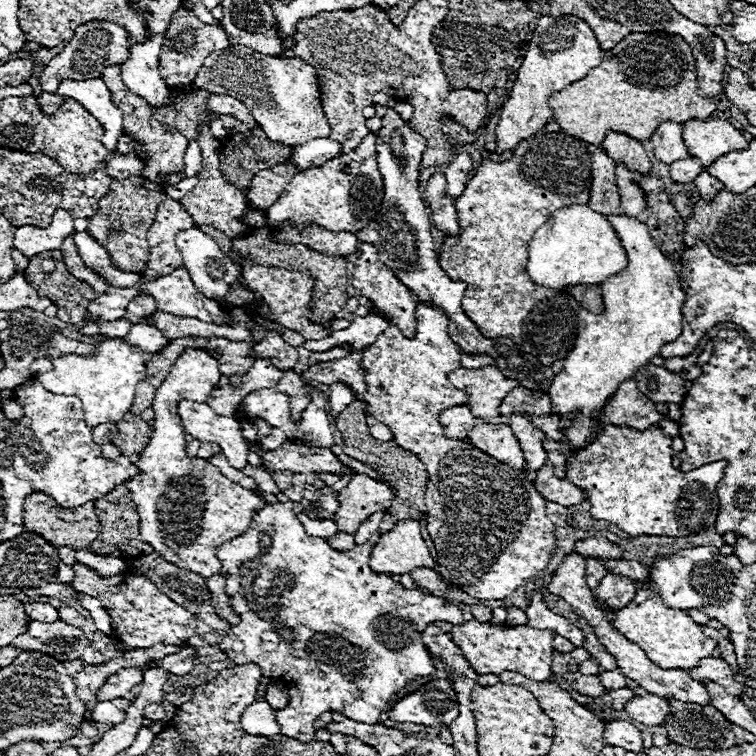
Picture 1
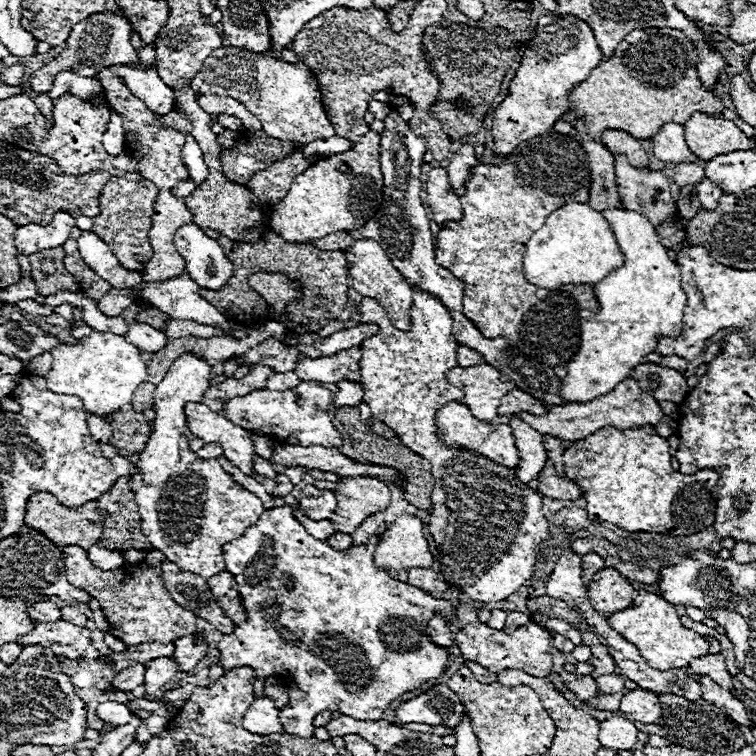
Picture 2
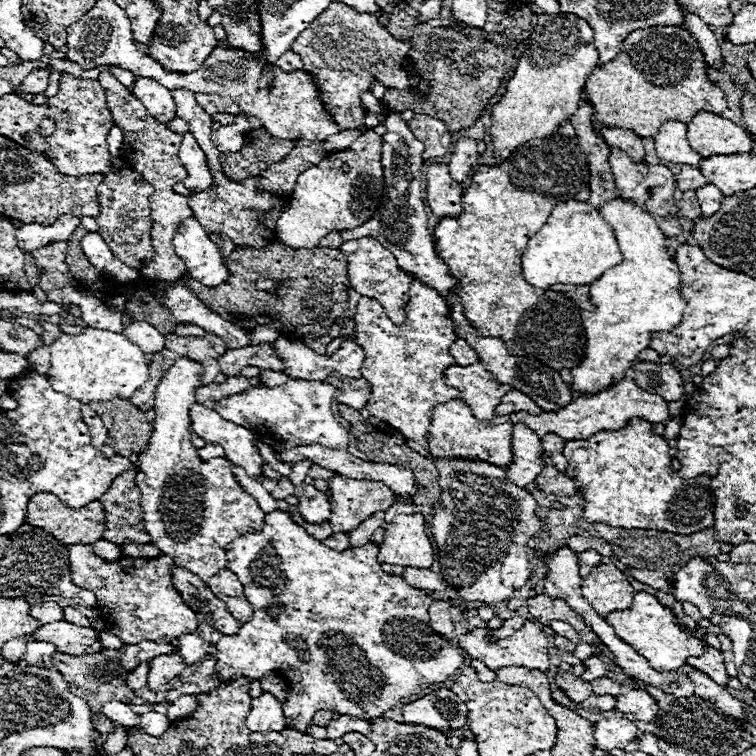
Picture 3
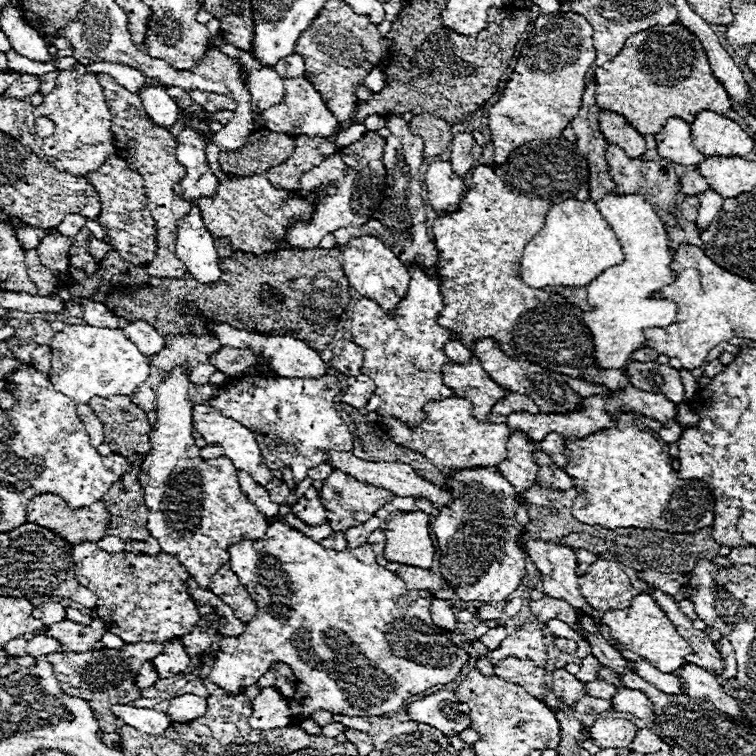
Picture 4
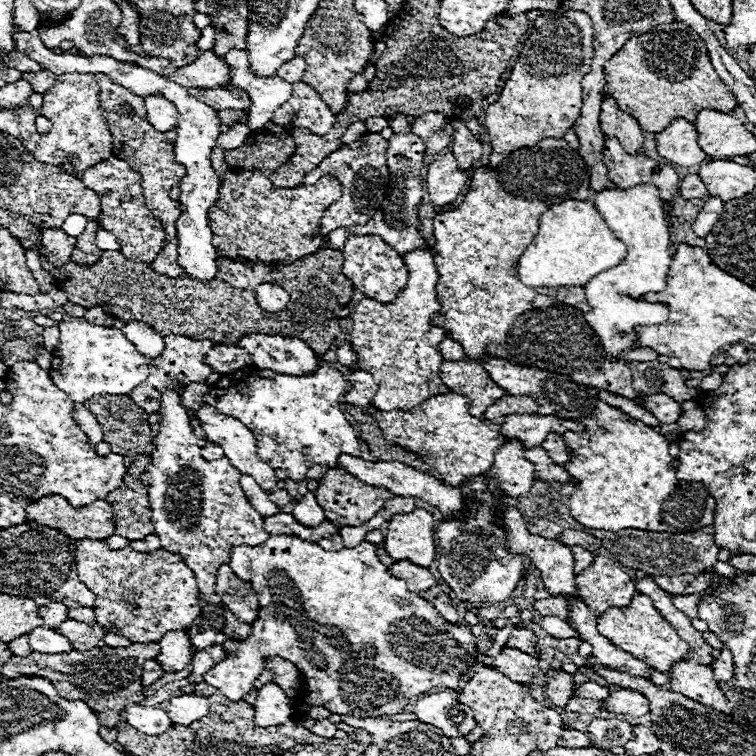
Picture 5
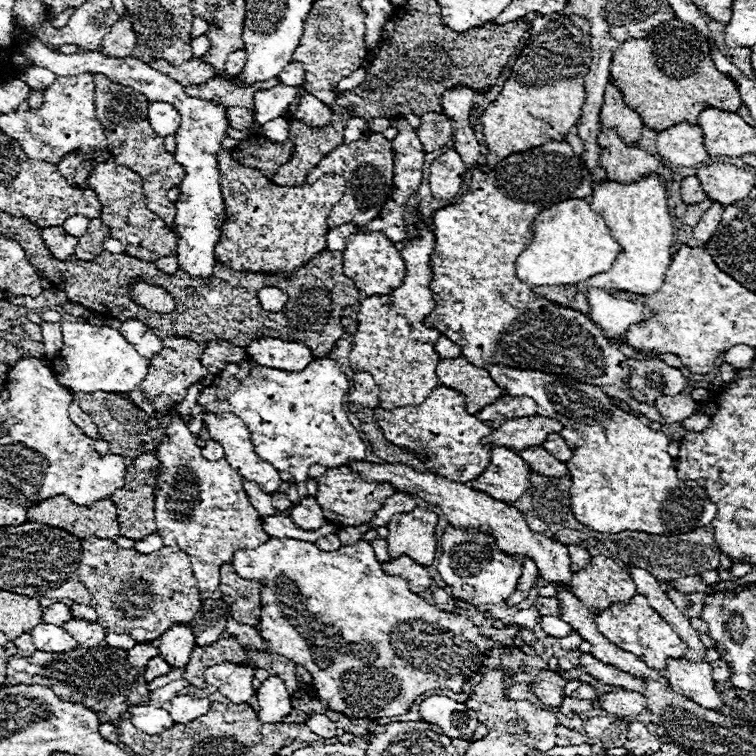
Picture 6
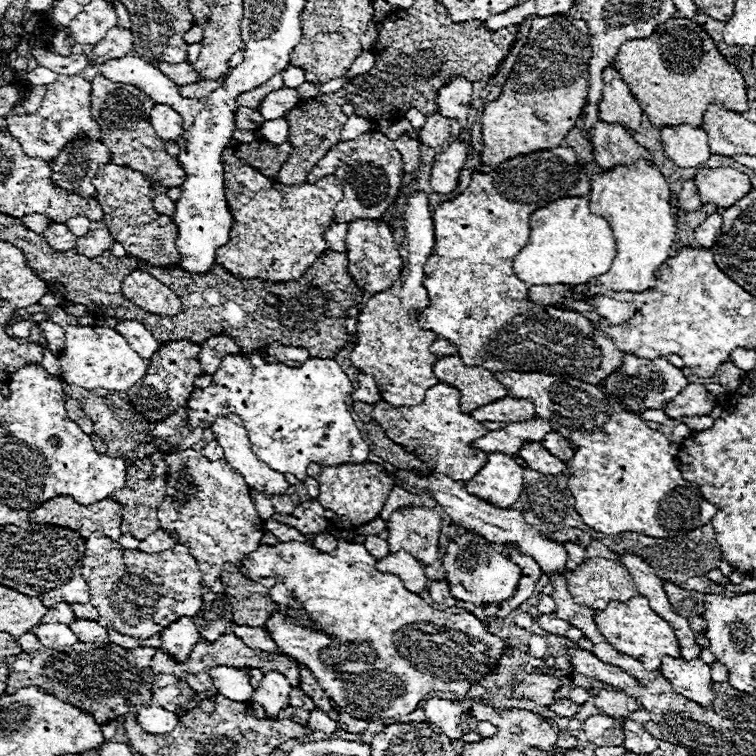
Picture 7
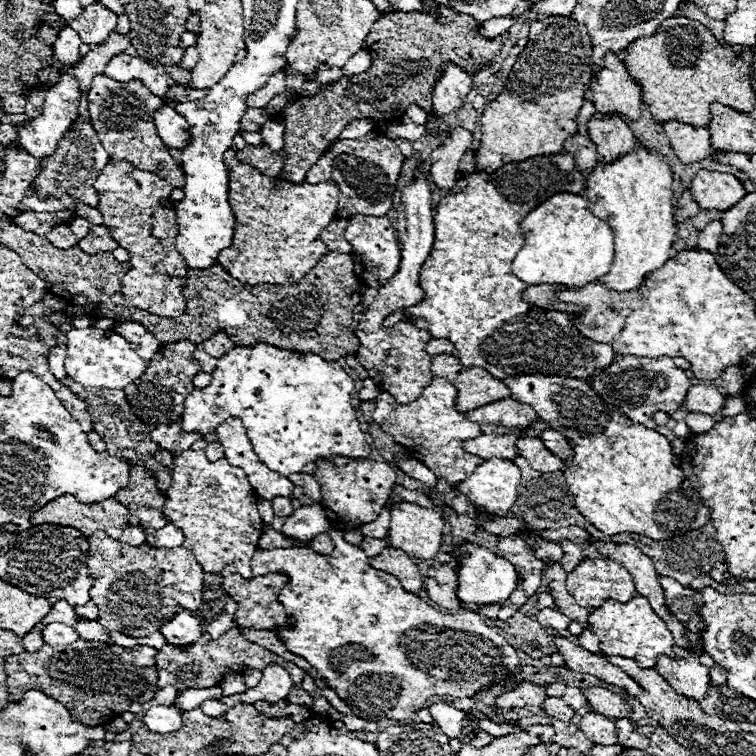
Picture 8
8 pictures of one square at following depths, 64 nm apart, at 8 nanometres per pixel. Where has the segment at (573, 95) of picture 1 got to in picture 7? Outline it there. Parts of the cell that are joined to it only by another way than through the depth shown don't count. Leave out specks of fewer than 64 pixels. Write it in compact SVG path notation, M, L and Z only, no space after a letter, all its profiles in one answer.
M672 18L662 22L652 36L624 42L616 52L614 66L624 82L632 86L632 94L636 94L642 112L654 126L700 126L708 104L720 104L724 110L736 112L744 112L750 104L734 58L722 56L714 40L692 20Z

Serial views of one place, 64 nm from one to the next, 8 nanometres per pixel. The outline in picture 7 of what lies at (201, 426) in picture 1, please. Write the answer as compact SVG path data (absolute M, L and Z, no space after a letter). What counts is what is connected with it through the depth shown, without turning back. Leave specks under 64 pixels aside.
M236 414L216 418L210 430L214 432L216 442L224 448L228 464L244 474L250 488L256 488L258 492L268 496L286 492L288 482L284 480L284 474L272 470L268 464L258 460L258 456L252 452L244 422Z

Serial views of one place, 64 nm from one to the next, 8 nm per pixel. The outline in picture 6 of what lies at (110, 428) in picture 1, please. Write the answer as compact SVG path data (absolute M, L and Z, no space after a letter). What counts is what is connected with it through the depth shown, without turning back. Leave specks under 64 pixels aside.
M72 402L72 408L68 410L72 422L76 422L76 426L80 426L80 430L84 430L84 434L88 434L88 438L92 440L100 440L100 434L98 434L98 426L92 422L92 418L76 404Z

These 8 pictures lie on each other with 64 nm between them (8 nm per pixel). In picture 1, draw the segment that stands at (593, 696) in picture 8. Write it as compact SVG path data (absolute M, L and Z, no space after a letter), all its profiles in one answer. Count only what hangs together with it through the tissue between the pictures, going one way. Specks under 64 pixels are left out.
M644 694L632 698L624 710L644 726L660 726L668 716L668 702L656 694Z

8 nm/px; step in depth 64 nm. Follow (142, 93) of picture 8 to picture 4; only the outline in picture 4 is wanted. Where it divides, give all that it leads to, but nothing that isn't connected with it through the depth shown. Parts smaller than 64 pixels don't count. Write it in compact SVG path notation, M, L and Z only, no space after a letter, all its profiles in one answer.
M96 74L102 90L104 90L104 102L112 114L112 130L116 134L116 156L128 162L132 170L136 170L144 178L146 186L146 198L148 198L148 210L152 218L156 218L156 258L146 266L148 274L156 274L156 278L182 278L186 274L184 264L176 258L176 228L178 220L184 218L190 210L190 202L182 196L174 194L174 184L178 184L186 170L180 162L176 162L176 136L172 136L166 128L158 128L148 118L142 100L138 94L128 92L124 86L116 84L112 76L108 74Z

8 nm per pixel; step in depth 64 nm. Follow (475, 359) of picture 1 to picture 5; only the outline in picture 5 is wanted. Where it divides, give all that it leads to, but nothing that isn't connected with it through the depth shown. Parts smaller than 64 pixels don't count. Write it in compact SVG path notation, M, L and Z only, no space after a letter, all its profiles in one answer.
M444 338L440 344L440 352L444 354L446 360L466 360L466 354L462 350L462 346L450 338Z

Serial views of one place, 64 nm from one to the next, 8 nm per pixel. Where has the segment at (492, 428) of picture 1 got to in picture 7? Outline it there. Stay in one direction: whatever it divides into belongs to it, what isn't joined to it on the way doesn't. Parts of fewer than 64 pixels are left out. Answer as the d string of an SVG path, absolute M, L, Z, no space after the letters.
M444 382L432 386L418 406L392 408L388 402L380 400L374 406L372 418L380 424L386 436L392 438L392 442L416 454L432 474L446 474L456 482L468 482L468 478L476 476L480 466L488 462L488 454L472 448L472 442L488 434L486 426L460 410L460 392Z

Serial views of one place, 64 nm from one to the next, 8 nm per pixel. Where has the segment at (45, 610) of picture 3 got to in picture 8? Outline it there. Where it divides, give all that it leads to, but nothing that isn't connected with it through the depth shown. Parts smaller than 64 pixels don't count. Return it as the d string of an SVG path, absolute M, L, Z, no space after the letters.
M58 600L42 620L42 624L52 624L52 622L64 622L68 626L74 626L78 622L78 616L66 600Z

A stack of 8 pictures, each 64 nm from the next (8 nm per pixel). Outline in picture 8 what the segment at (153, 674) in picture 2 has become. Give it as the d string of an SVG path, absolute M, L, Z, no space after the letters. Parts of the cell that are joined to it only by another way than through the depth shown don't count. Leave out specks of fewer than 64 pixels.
M180 610L168 624L160 628L160 632L166 638L166 644L176 646L176 648L192 646L192 642L196 642L202 636L200 620L188 610Z

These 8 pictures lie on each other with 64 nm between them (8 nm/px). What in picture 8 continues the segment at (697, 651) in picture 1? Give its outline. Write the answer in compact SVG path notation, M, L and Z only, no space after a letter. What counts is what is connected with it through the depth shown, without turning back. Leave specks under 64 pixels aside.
M636 596L630 602L622 604L616 600L604 602L602 608L596 608L588 616L590 628L586 628L578 638L576 644L584 646L586 650L598 654L618 654L626 658L634 658L642 668L654 668L658 656L676 656L674 654L674 636L668 630L666 622L654 614L648 600L644 596Z

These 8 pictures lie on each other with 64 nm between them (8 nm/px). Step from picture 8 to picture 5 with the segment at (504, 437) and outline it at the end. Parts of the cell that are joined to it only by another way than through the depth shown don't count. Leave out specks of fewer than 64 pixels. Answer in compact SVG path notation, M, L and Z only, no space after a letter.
M510 414L506 418L506 422L502 424L502 434L512 440L518 438L526 448L534 448L540 446L544 442L544 438L550 432L556 434L564 434L564 432L584 432L584 426L576 420L564 420L564 418L556 418L556 416L540 416L540 414Z

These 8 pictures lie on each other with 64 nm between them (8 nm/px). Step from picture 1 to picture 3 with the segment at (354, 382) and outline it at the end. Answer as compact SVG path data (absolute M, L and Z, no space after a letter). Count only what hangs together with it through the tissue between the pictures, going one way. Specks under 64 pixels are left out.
M278 338L274 342L280 358L286 362L286 374L292 378L320 380L328 378L360 378L360 368L364 360L364 350L352 342L342 342L342 348L332 356L314 354L302 342L292 342L288 338Z

